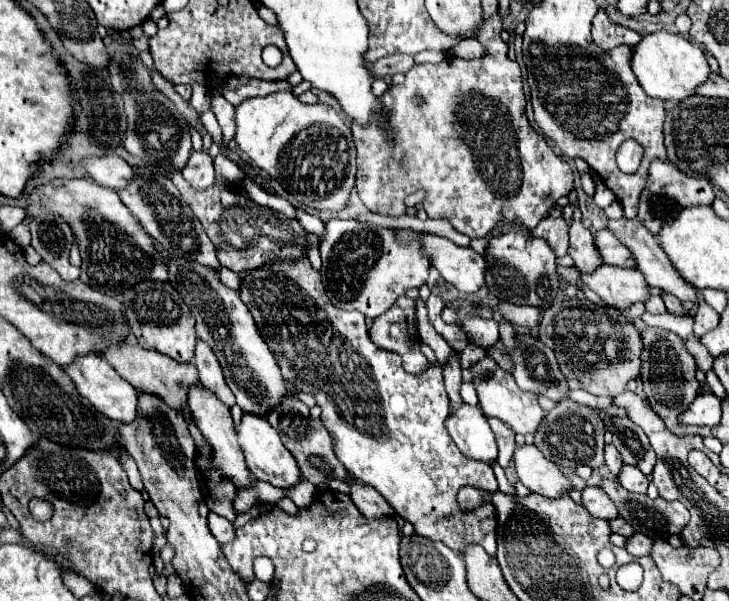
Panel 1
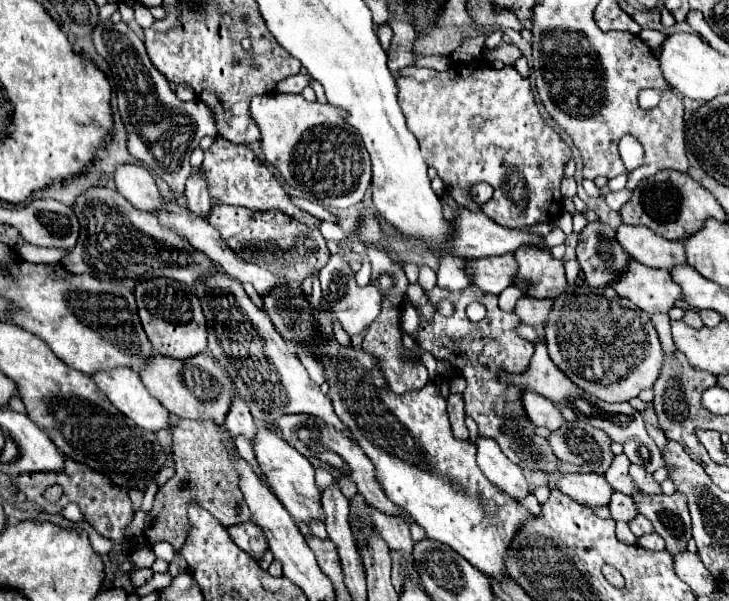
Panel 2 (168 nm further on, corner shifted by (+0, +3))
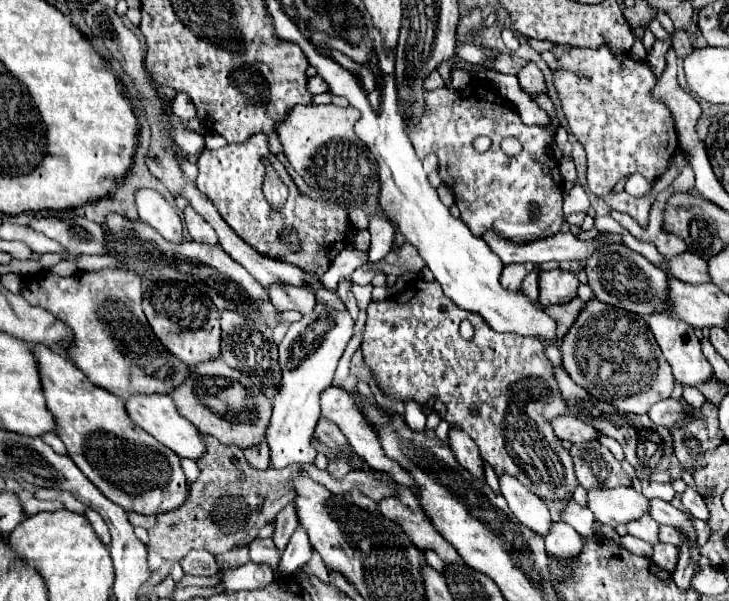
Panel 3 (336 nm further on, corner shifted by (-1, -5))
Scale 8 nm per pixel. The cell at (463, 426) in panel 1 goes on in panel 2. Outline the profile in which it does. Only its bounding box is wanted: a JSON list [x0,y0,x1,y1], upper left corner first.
[474,436,530,498]

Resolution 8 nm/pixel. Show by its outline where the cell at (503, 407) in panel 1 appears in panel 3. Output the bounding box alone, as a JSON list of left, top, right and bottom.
[553,414,599,444]

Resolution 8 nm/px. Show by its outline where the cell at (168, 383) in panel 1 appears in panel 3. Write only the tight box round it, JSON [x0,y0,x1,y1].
[171,360,271,450]

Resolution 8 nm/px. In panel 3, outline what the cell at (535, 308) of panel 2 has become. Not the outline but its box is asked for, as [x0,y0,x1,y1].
[547,298,585,336]

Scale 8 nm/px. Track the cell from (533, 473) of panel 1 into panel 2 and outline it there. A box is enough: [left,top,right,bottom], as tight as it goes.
[556,474,612,506]

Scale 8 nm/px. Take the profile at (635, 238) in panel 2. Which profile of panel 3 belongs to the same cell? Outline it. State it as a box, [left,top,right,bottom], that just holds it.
[661,252,711,284]

